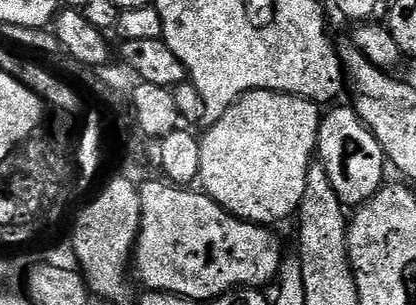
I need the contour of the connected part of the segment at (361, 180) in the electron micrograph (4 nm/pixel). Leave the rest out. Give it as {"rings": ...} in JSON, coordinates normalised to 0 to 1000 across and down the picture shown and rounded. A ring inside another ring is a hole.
{"rings":[[[800,348],[798,367],[776,380],[769,410],[769,462],[764,472],[764,521],[779,561],[788,570],[788,590],[808,643],[817,649],[829,682],[856,685],[885,669],[916,613],[925,610],[923,548],[928,525],[923,492],[899,449],[899,436],[868,393],[853,348]]]}

